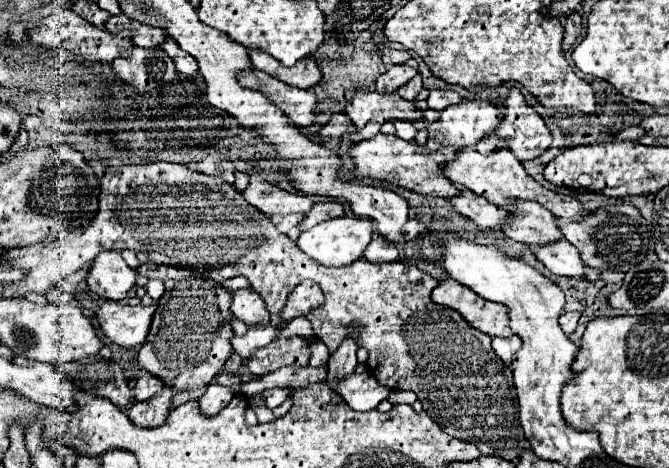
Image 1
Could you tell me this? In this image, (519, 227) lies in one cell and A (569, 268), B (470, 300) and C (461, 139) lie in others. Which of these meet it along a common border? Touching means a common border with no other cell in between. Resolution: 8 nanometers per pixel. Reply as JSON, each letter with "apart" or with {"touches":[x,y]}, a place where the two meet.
{"A":{"touches":[549,243]},"B":"apart","C":"apart"}

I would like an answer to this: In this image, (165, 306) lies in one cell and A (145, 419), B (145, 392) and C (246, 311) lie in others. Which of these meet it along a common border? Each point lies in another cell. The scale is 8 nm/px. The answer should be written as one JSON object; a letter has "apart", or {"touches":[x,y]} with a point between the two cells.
{"A":{"touches":[170,387]},"B":{"touches":[153,376]},"C":{"touches":[231,305]}}

